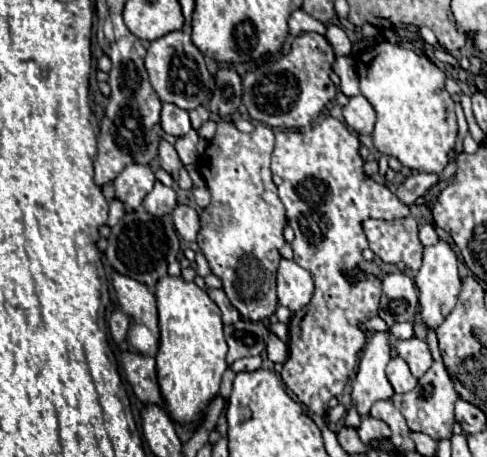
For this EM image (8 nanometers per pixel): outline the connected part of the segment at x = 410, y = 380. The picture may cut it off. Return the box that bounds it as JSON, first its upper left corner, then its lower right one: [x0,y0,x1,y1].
[386,356,416,392]

